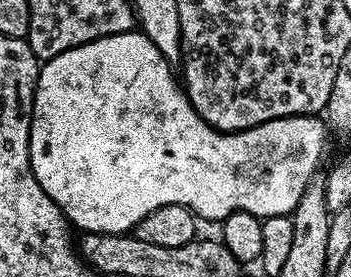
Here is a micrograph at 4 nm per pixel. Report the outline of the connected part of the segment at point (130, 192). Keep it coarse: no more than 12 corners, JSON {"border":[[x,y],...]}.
{"border":[[141,31],[42,62],[31,170],[76,230],[294,213],[315,115],[222,133]]}

